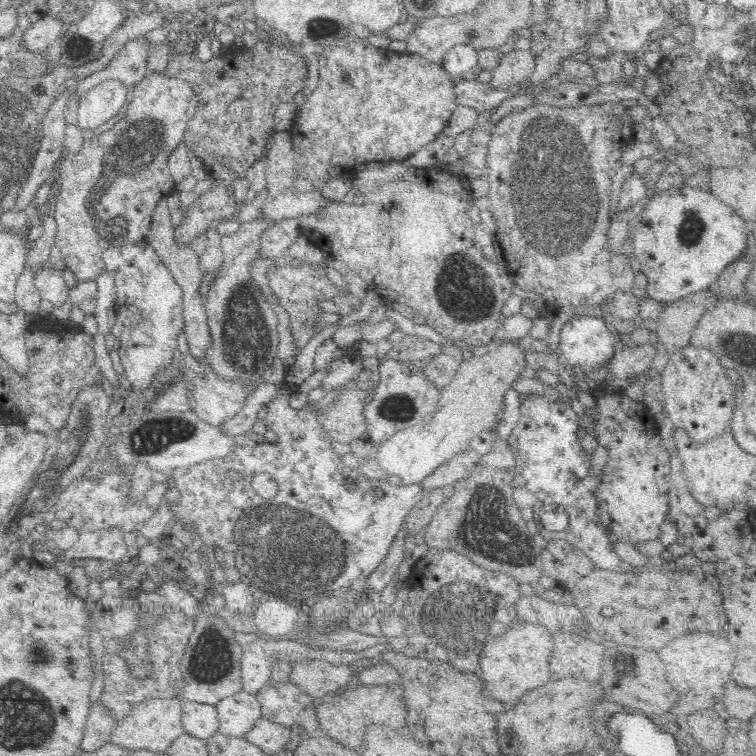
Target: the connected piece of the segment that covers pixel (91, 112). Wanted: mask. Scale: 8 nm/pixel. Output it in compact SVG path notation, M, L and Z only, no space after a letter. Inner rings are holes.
M106 80L106 84L98 84L88 89L79 99L76 112L80 128L94 130L102 126L112 116L116 117L126 104L126 88L122 82Z

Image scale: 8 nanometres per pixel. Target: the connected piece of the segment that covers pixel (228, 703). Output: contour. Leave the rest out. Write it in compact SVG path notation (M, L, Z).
M237 692L223 698L216 704L216 708L220 718L220 733L232 737L244 737L262 716L258 699L247 692Z

